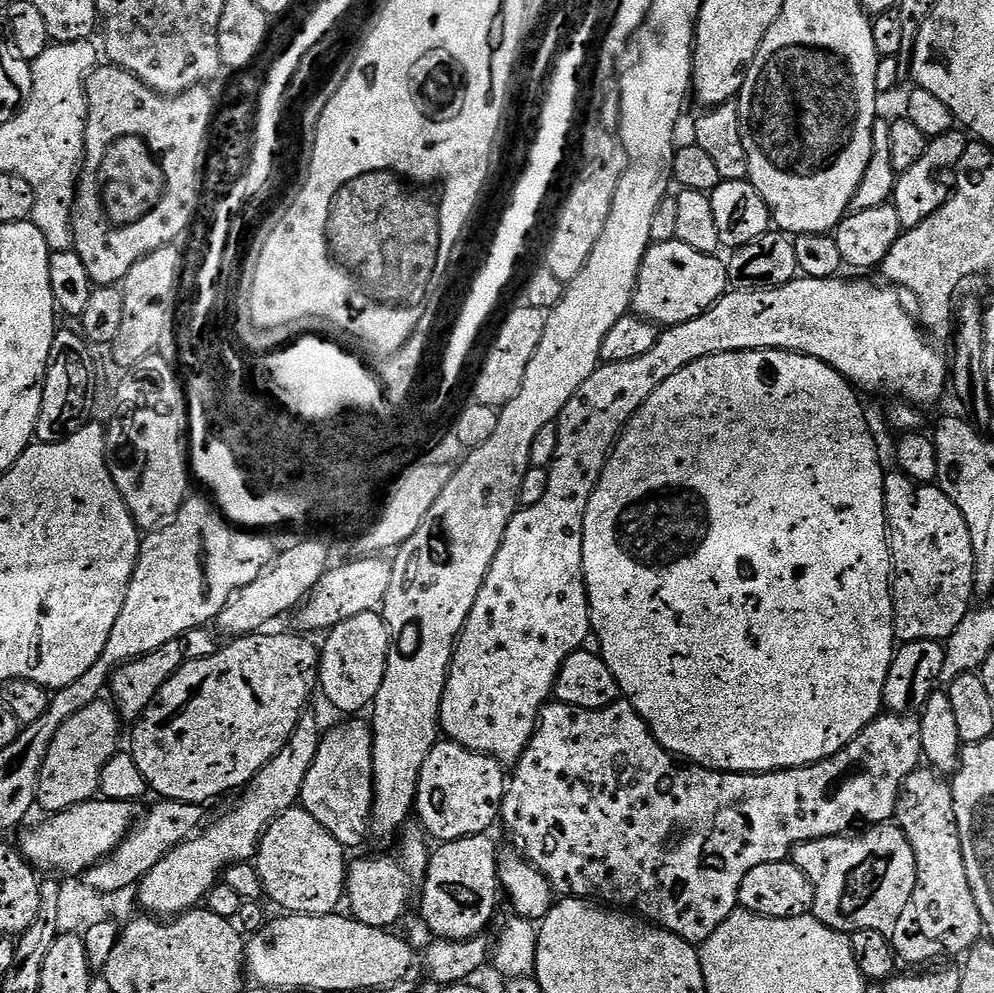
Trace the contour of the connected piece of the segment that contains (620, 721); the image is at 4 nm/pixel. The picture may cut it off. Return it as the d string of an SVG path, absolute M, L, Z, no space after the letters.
M621 698L616 703L606 706L602 710L582 710L578 706L570 706L569 704L561 704L559 702L549 702L544 705L544 708L540 712L540 719L538 721L538 727L532 740L528 744L527 750L520 756L519 760L516 761L514 767L510 772L510 779L507 781L504 790L504 801L500 807L500 820L506 831L512 835L511 844L515 851L519 852L525 860L529 860L535 868L546 877L550 882L553 893L559 894L564 898L579 898L582 900L590 900L593 902L599 902L605 906L615 906L620 910L631 910L635 915L653 923L658 928L664 928L668 932L678 934L678 938L682 938L686 942L690 942L694 945L703 944L706 938L710 938L710 934L714 934L714 930L718 930L718 926L731 912L737 911L740 899L738 898L738 890L742 886L742 878L746 878L746 874L750 874L750 870L754 870L754 866L762 866L766 862L778 862L779 860L788 860L791 857L792 849L798 844L804 844L807 840L821 840L827 836L838 836L849 831L848 828L851 824L856 824L859 820L865 820L865 825L871 826L874 824L883 824L891 821L896 815L896 804L900 800L900 794L904 787L904 780L909 774L916 771L917 768L921 767L922 757L924 755L924 747L922 746L922 730L920 729L919 719L915 715L909 714L907 716L897 716L895 714L881 714L872 721L871 724L860 731L852 739L852 741L845 746L838 754L834 754L830 758L826 758L822 762L817 764L811 764L805 768L787 768L781 772L717 772L714 768L701 768L699 766L685 766L683 763L677 762L672 753L668 752L657 740L654 738L654 734L648 729L648 723L639 716L634 710L634 706L629 704L627 700Z

